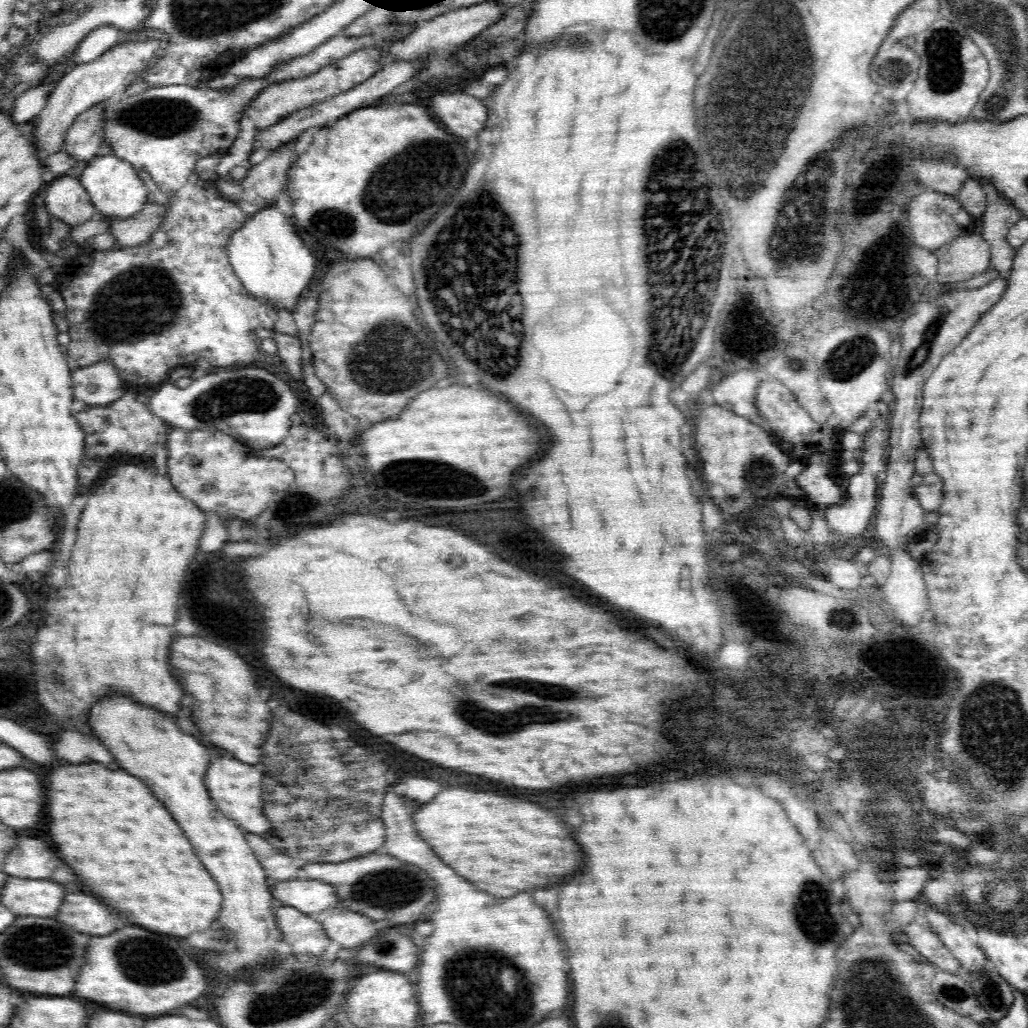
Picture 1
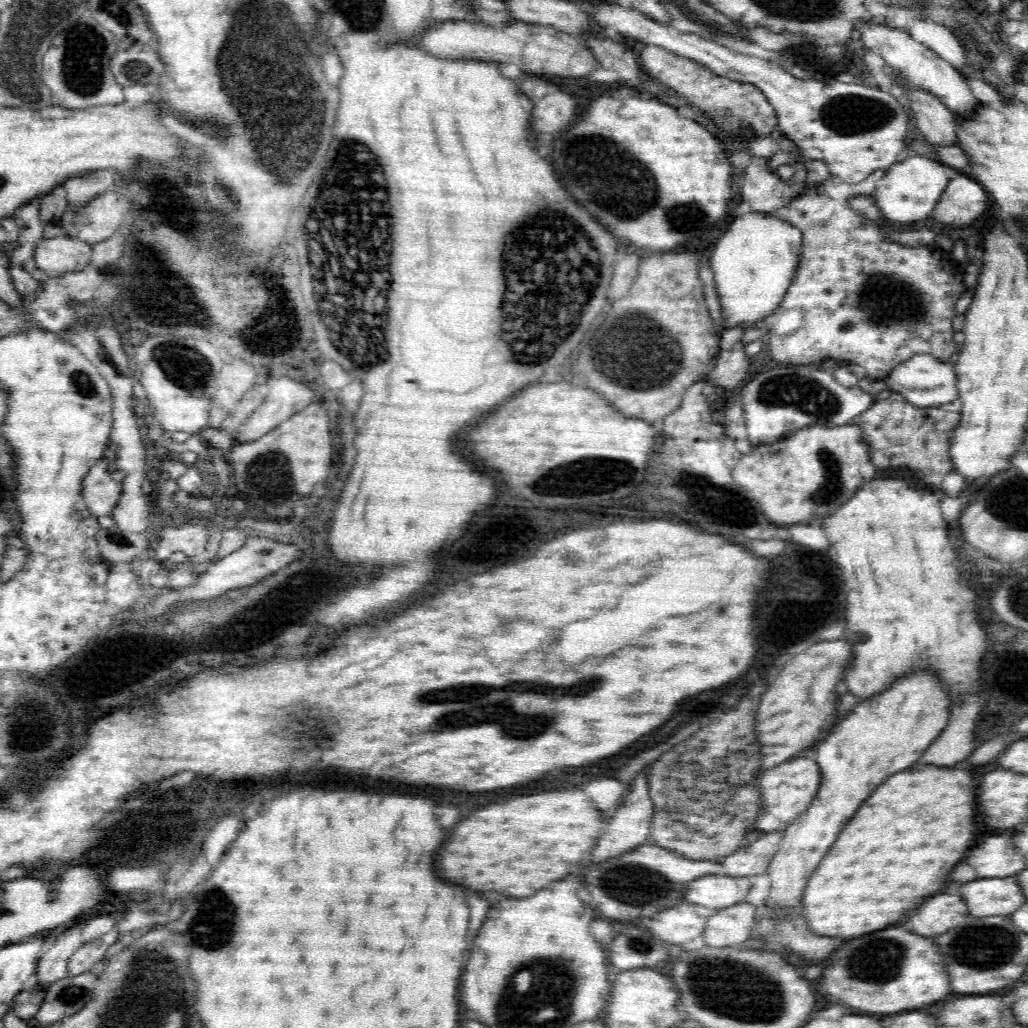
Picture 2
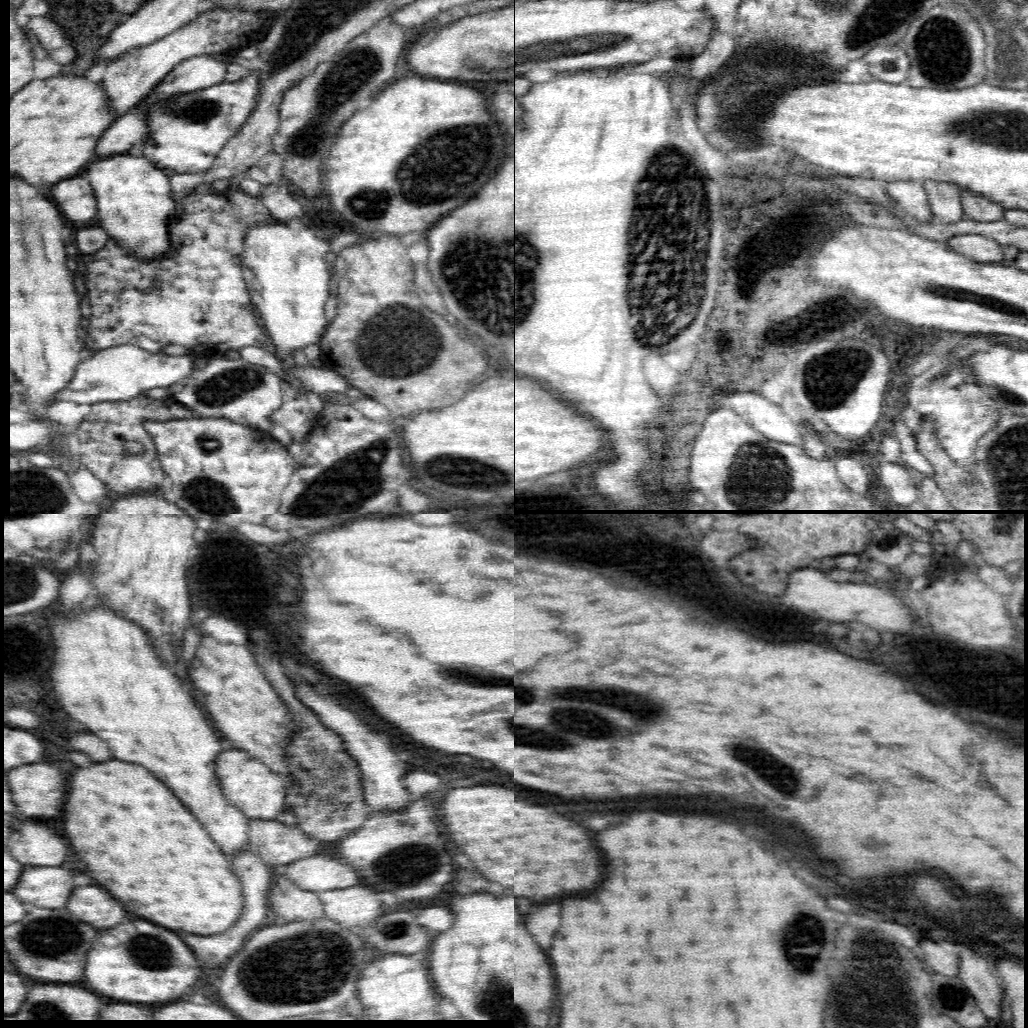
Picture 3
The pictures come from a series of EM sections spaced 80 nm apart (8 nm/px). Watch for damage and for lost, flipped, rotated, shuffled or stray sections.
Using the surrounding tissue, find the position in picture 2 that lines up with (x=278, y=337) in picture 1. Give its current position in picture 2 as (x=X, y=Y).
(x=749, y=337)

